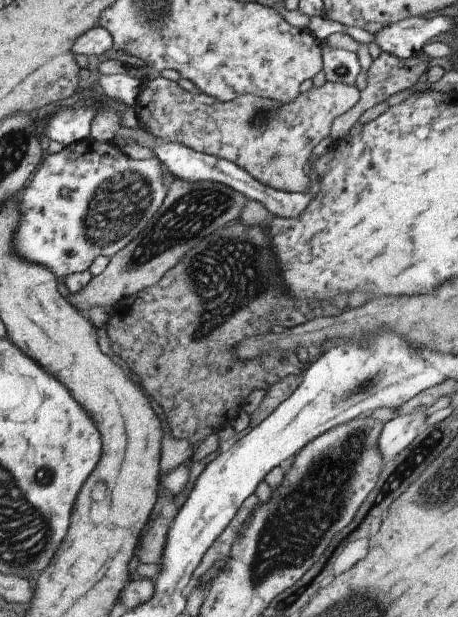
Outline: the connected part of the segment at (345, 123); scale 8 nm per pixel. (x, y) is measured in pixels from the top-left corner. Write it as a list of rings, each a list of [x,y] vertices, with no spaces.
[[[381,52],[367,70],[367,76],[365,76],[365,88],[359,91],[359,100],[347,112],[338,116],[333,120],[329,137],[332,140],[332,143],[337,140],[342,141],[344,137],[348,134],[348,130],[357,122],[360,115],[365,112],[367,109],[371,108],[375,104],[379,104],[382,101],[385,101],[391,95],[400,92],[403,89],[411,88],[414,84],[424,78],[425,73],[428,69],[428,59],[419,58],[417,52],[411,54],[409,58],[401,60],[401,58],[395,58],[395,56],[389,56],[387,52]]]

